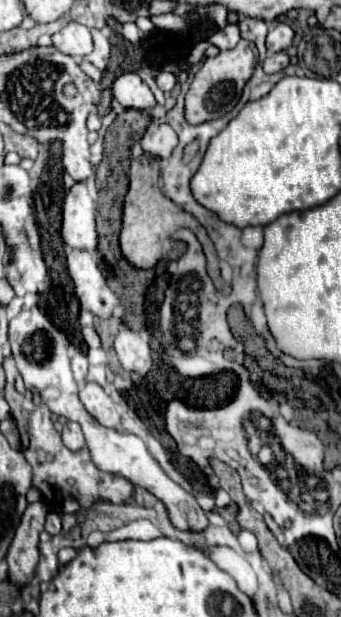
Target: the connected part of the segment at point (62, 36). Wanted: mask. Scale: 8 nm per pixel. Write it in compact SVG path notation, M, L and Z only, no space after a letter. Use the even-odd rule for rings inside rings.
M68 22L62 30L52 36L54 48L68 56L86 56L92 52L90 30L78 22Z

